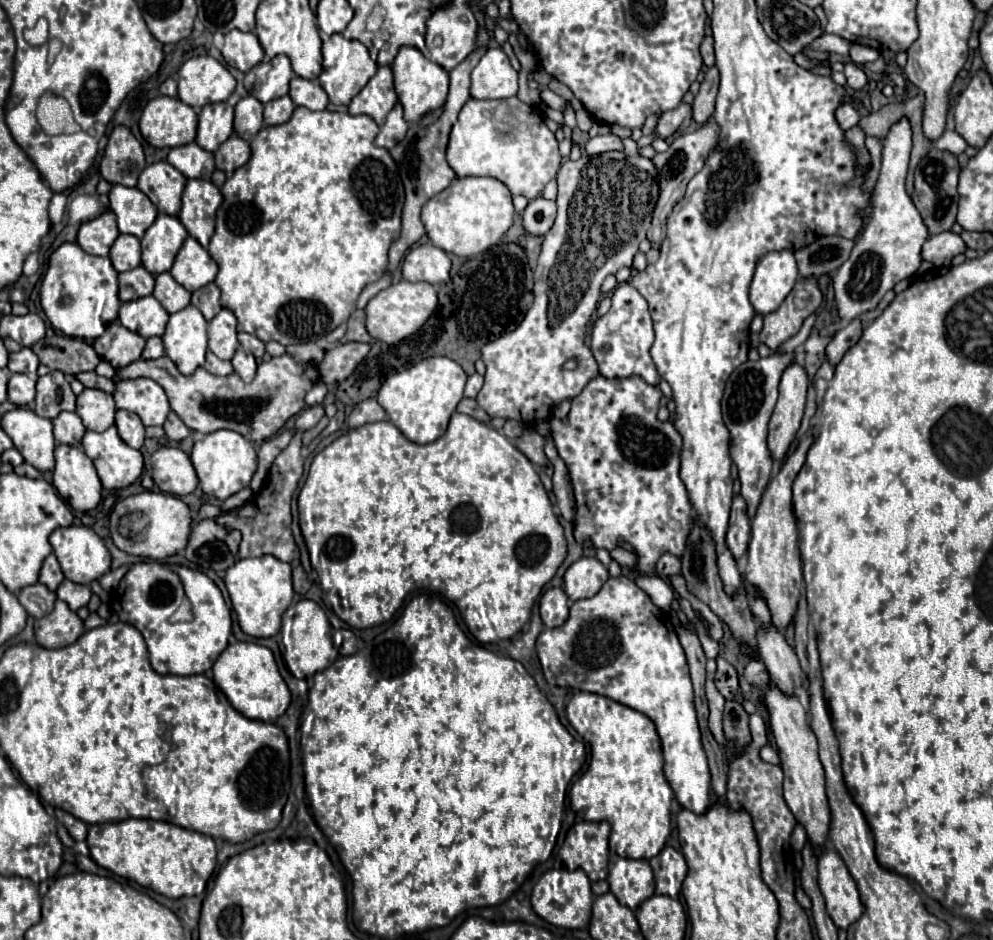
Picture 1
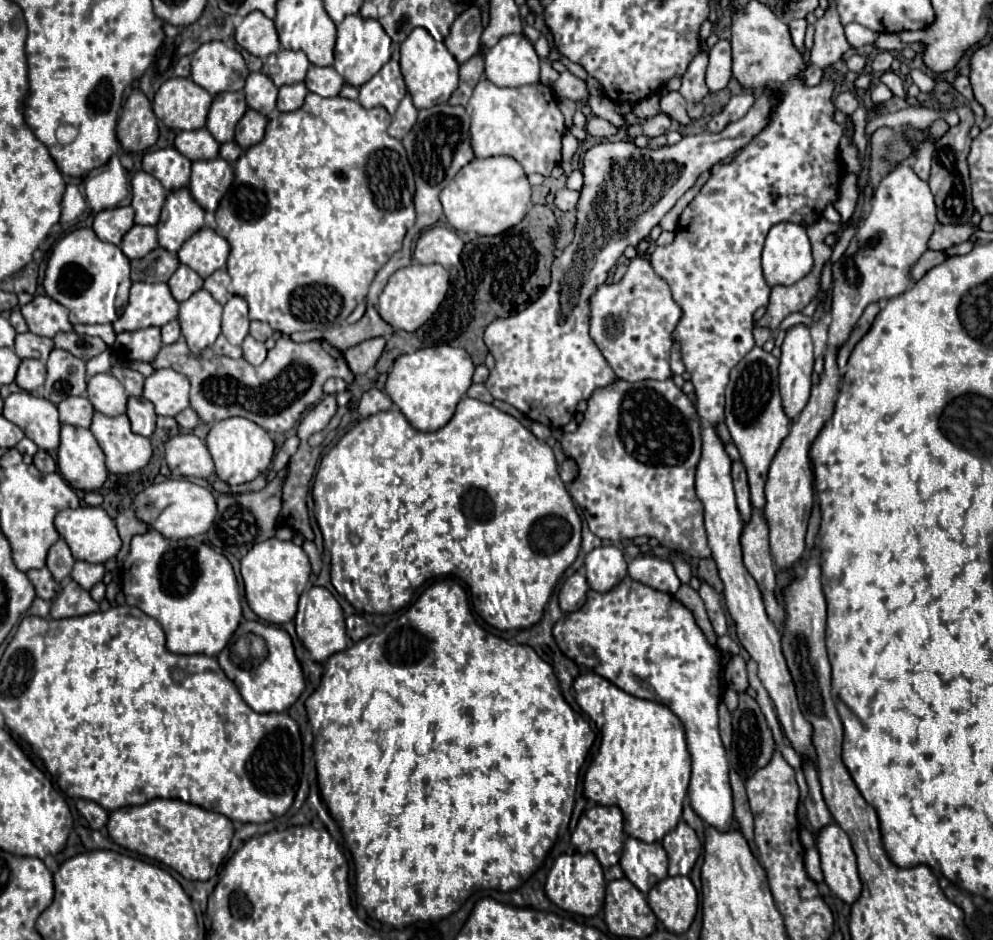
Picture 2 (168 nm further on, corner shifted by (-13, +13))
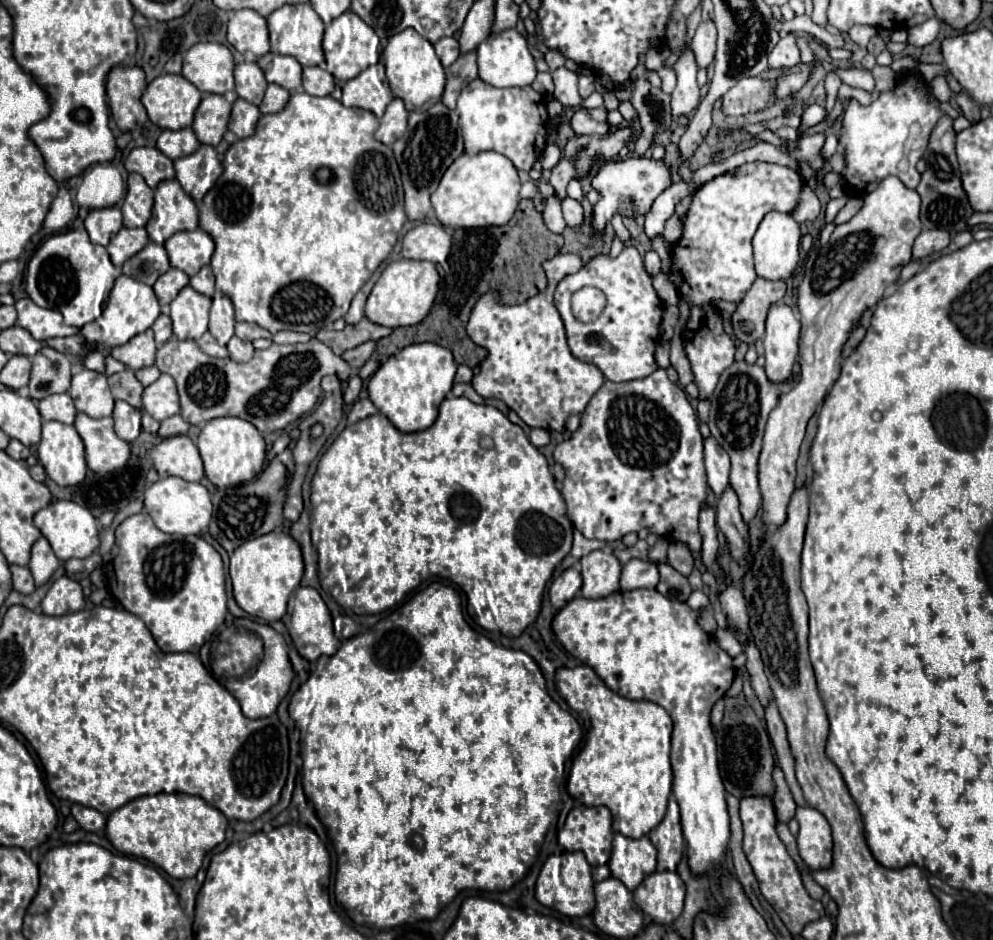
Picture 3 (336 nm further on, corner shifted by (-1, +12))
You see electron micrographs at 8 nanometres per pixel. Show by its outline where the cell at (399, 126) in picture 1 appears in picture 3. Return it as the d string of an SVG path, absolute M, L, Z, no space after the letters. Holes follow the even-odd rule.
M393 98L393 102L387 106L385 116L381 118L381 126L375 132L375 138L387 146L391 146L395 140L399 140L399 136L403 136L405 128L407 128L407 118L409 112L403 106L401 98Z

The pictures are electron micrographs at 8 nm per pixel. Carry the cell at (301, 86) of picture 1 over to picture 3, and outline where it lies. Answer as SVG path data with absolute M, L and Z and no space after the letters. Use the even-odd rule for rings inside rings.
M311 66L311 68L303 68L303 90L311 96L329 96L335 90L335 78L331 76L331 72L319 68L319 66Z

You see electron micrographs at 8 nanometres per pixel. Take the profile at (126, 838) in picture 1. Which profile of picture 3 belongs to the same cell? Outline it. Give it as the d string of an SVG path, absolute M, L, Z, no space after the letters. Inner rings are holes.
M191 794L141 796L111 812L107 818L107 838L129 856L145 858L163 868L173 878L193 878L209 850L225 840L227 818L203 798Z

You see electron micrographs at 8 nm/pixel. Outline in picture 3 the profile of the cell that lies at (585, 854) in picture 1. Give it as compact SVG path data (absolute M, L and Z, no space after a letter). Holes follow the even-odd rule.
M605 806L573 808L559 832L559 844L565 850L581 850L593 868L607 864L611 856L611 842L611 812Z

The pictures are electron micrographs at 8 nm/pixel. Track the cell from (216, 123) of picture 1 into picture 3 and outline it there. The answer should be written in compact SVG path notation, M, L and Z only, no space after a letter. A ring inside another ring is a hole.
M205 94L193 122L193 132L201 144L217 146L227 130L231 104L219 94Z

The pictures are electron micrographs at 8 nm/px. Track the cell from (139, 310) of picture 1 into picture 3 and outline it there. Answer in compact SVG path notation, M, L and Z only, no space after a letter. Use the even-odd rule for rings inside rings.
M121 274L115 280L115 286L111 290L109 302L107 302L103 314L97 320L93 320L91 324L85 324L81 328L81 336L93 350L111 350L111 348L127 344L135 334L141 334L147 328L151 328L151 324L157 320L159 314L161 314L161 306L155 298L153 288Z

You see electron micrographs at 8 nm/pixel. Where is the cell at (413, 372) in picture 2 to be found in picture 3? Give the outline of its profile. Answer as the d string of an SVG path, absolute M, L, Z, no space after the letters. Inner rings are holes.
M433 342L411 344L381 364L369 378L367 392L377 410L385 414L397 430L419 432L435 422L441 400L451 392L455 372L457 364L447 348Z

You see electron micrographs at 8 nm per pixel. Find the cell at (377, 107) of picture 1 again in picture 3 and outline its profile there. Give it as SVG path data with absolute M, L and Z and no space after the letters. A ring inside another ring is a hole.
M375 64L363 70L353 80L347 80L343 86L343 106L355 106L373 112L377 118L383 116L387 104L393 100L391 88L385 80L385 66Z

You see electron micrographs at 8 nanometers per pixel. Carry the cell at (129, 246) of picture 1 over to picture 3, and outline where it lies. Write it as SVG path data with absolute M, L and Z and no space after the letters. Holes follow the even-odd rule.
M121 228L111 238L111 242L107 246L107 252L109 252L109 258L111 258L113 266L121 268L125 260L135 256L135 252L139 252L147 244L149 244L149 236L147 236L145 228Z

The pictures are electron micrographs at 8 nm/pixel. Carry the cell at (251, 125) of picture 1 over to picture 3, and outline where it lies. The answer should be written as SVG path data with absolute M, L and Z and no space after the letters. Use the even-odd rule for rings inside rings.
M241 62L235 66L235 92L251 104L261 104L267 80L257 62Z

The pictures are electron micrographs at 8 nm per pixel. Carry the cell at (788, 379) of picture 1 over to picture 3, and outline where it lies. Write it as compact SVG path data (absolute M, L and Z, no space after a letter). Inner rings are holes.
M785 302L771 304L767 312L763 348L767 378L775 384L787 380L799 352L799 320Z

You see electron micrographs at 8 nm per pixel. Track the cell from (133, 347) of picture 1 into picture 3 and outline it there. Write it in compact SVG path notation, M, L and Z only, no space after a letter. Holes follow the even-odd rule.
M145 330L145 332L137 334L135 338L131 338L125 346L109 350L109 354L115 360L123 362L131 370L153 366L155 364L155 352L157 352L157 346L153 340L153 330Z

